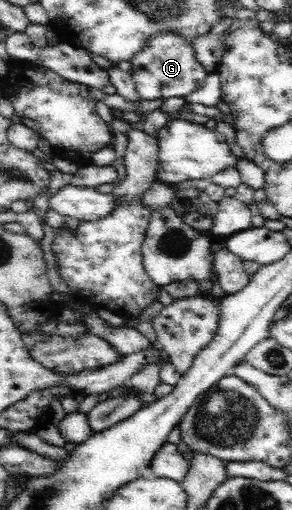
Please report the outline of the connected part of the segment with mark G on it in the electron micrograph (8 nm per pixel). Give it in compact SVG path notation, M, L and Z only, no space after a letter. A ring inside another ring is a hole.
M159 30L146 39L139 51L136 51L129 60L131 63L130 75L139 100L187 98L187 95L203 85L208 72L205 70L205 66L197 61L193 43L193 38L167 30Z

